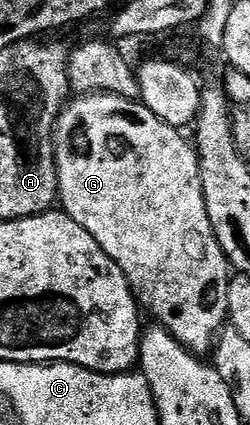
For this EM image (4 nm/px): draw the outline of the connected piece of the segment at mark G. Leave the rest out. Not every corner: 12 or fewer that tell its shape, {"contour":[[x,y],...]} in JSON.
{"contour":[[69,99],[58,204],[204,358],[230,269],[200,153],[139,99]]}

